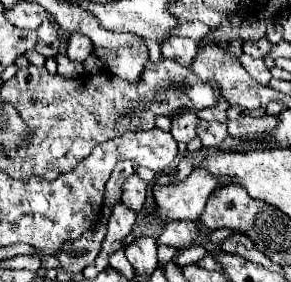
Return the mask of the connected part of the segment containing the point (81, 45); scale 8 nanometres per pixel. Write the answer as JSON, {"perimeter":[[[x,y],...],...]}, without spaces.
{"perimeter":[[[73,33],[73,37],[69,39],[69,45],[67,45],[67,57],[75,63],[83,63],[89,55],[91,55],[91,41],[81,35],[81,33]]]}

